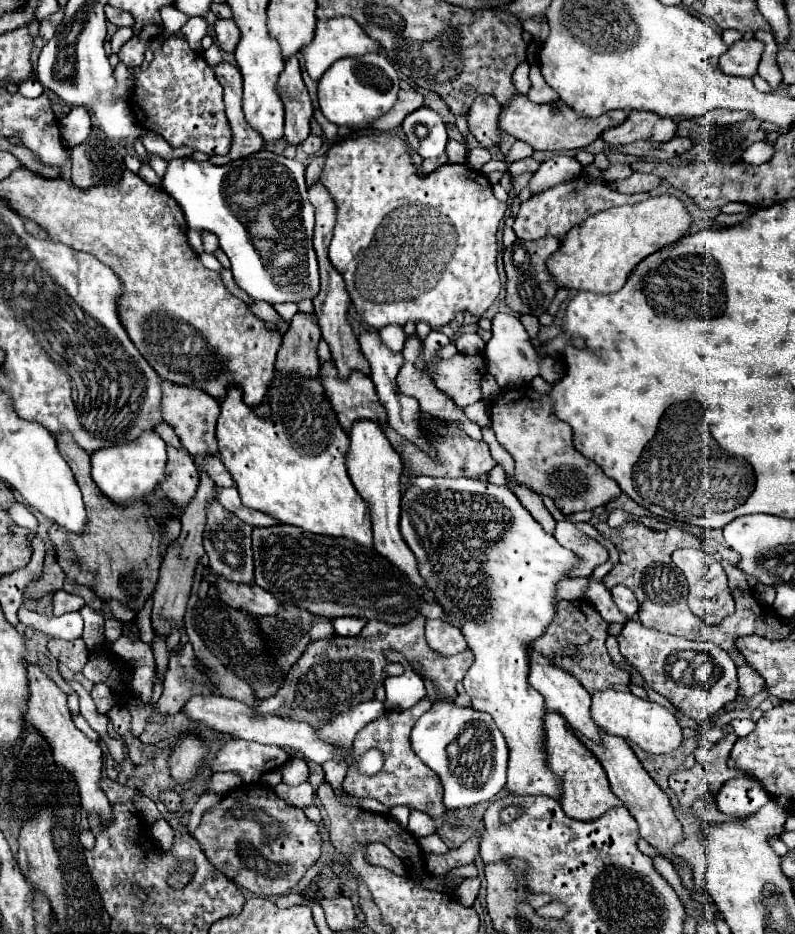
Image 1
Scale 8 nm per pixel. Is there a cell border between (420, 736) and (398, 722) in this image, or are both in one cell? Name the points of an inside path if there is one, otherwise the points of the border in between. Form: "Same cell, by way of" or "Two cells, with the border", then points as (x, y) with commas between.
Two cells, with the border (431, 702), (430, 709), (417, 719), (410, 734), (410, 742), (413, 751), (419, 756), (419, 759), (437, 774), (443, 786)

